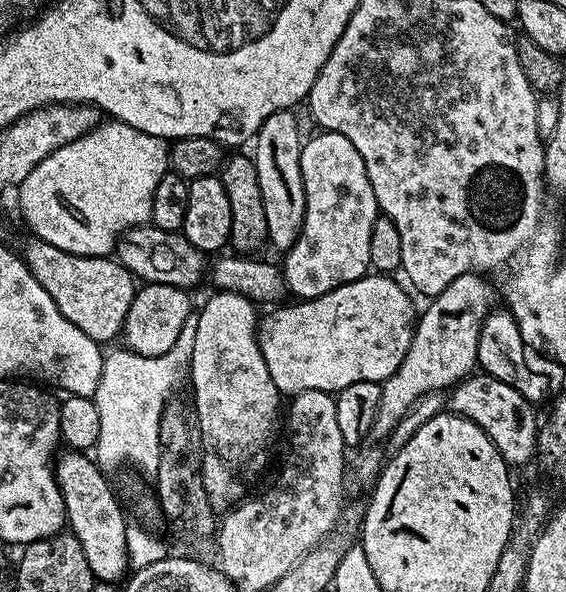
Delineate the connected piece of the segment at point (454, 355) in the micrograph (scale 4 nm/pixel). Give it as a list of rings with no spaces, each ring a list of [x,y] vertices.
[[[463,274],[454,280],[442,293],[435,295],[432,302],[417,317],[416,332],[410,348],[398,364],[398,372],[382,383],[378,412],[374,416],[371,437],[383,440],[406,416],[406,412],[422,396],[432,390],[441,392],[455,387],[477,369],[478,336],[491,304],[498,298],[497,291],[487,277],[478,274]]]

